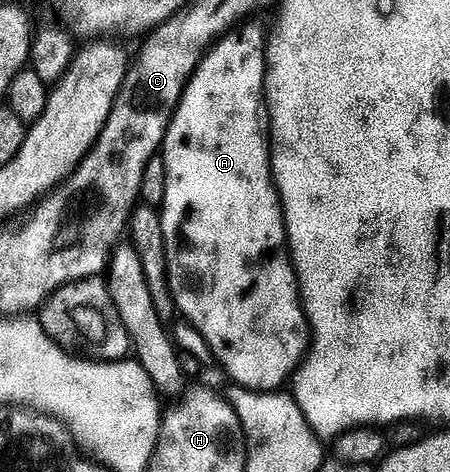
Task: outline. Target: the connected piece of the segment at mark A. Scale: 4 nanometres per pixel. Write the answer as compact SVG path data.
M253 22L246 23L244 26L238 27L236 30L230 31L221 37L208 52L205 53L202 61L197 66L197 71L189 77L188 84L185 85L185 93L181 96L181 102L177 106L177 111L173 113L169 121L169 129L165 135L165 143L163 145L163 155L165 157L165 173L167 174L167 194L165 202L161 205L159 211L161 213L161 221L163 222L163 238L167 246L167 266L169 267L169 289L173 295L173 303L176 311L181 312L186 321L193 325L195 330L199 330L199 334L203 334L203 338L207 342L207 346L211 346L213 351L213 359L219 365L225 367L227 375L233 379L234 385L248 388L251 392L272 392L282 387L281 383L288 381L290 377L296 373L300 363L305 359L311 347L311 329L308 320L305 319L305 310L301 306L301 293L297 287L297 276L293 273L293 261L289 259L289 246L285 235L285 212L281 208L281 195L277 192L277 186L273 182L273 161L271 159L271 140L267 135L267 124L263 119L263 97L265 94L265 50L267 47L266 33L261 33L259 29L253 25Z

